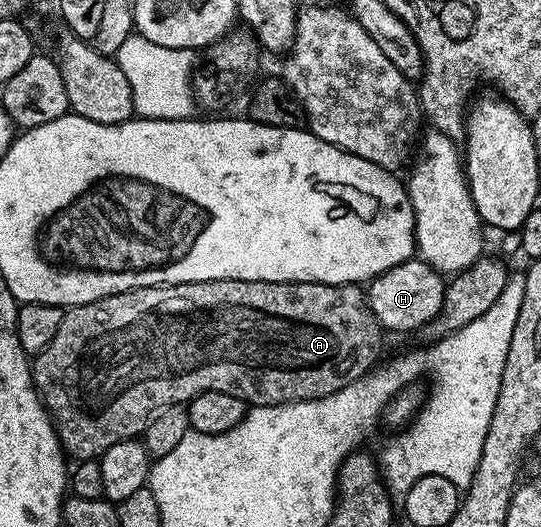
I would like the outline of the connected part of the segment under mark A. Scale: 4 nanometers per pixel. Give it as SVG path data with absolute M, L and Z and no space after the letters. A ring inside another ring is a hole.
M238 278L227 280L207 280L206 282L180 282L174 286L144 286L127 292L112 294L87 304L70 306L65 310L59 324L59 332L51 339L51 344L42 354L32 359L33 385L41 403L49 411L53 425L57 427L57 438L61 449L70 459L88 462L100 459L111 444L119 440L137 438L144 435L149 419L168 406L185 406L195 396L203 392L227 392L231 396L244 398L250 407L278 406L284 402L306 402L339 392L347 384L365 377L378 365L377 353L381 350L383 328L371 312L366 291L357 284L336 286L322 282L248 282Z

